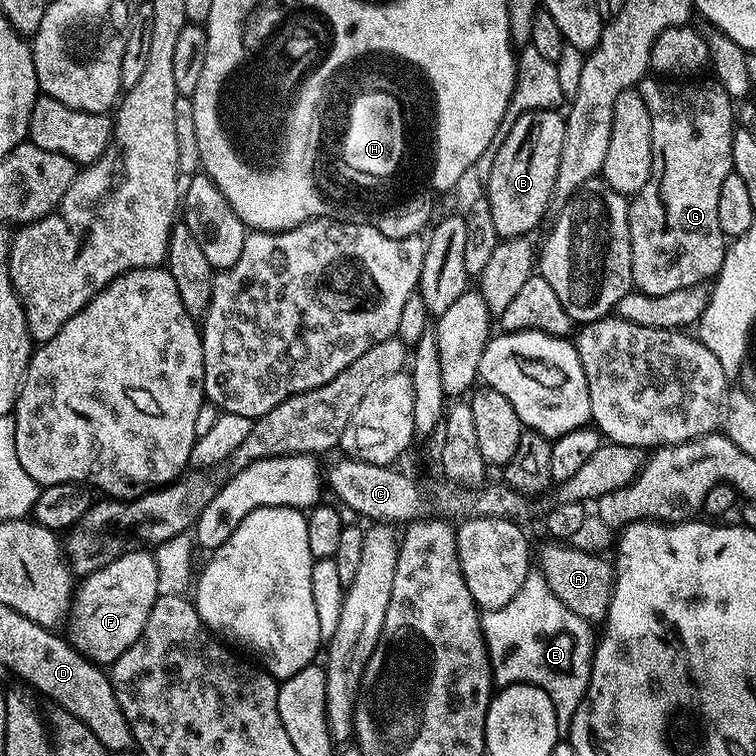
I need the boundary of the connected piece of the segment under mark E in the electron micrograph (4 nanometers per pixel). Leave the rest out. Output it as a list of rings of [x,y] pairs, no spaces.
[[[530,574],[526,582],[522,582],[518,594],[514,594],[514,598],[506,602],[506,606],[502,606],[496,612],[485,611],[480,616],[478,628],[482,633],[482,643],[486,649],[491,679],[500,686],[532,684],[535,688],[546,690],[552,703],[555,731],[560,734],[567,733],[572,726],[572,719],[578,706],[584,700],[584,691],[588,688],[588,675],[592,668],[594,636],[592,640],[592,632],[588,629],[591,628],[589,621],[566,610],[554,598],[542,576]]]

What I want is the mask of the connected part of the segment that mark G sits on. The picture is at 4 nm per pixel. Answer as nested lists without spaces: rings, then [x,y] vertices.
[[[645,78],[638,85],[652,119],[652,173],[646,186],[631,197],[628,225],[632,243],[632,283],[651,296],[674,294],[676,290],[703,285],[720,273],[724,261],[726,237],[722,226],[718,226],[718,194],[722,182],[732,173],[734,101],[715,83],[692,83],[696,82]]]

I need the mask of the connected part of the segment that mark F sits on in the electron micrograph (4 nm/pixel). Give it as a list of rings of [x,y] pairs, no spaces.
[[[137,550],[128,552],[122,558],[110,562],[110,566],[89,572],[83,577],[84,586],[79,587],[74,602],[74,616],[76,612],[76,628],[80,631],[78,647],[94,664],[110,666],[122,655],[128,647],[142,634],[146,626],[146,618],[150,618],[150,610],[154,606],[158,590],[158,566],[156,557],[151,551]]]

